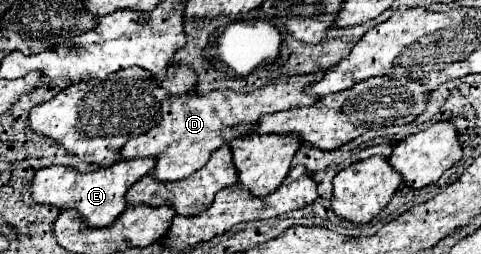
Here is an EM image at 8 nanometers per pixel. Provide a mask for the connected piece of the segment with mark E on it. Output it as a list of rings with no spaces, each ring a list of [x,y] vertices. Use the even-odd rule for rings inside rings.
[[[134,157],[128,161],[118,161],[112,167],[98,167],[90,173],[80,173],[72,167],[50,165],[34,175],[28,191],[42,205],[56,205],[60,209],[76,209],[90,227],[108,227],[126,209],[126,191],[144,175],[148,175],[156,165],[156,157]]]

